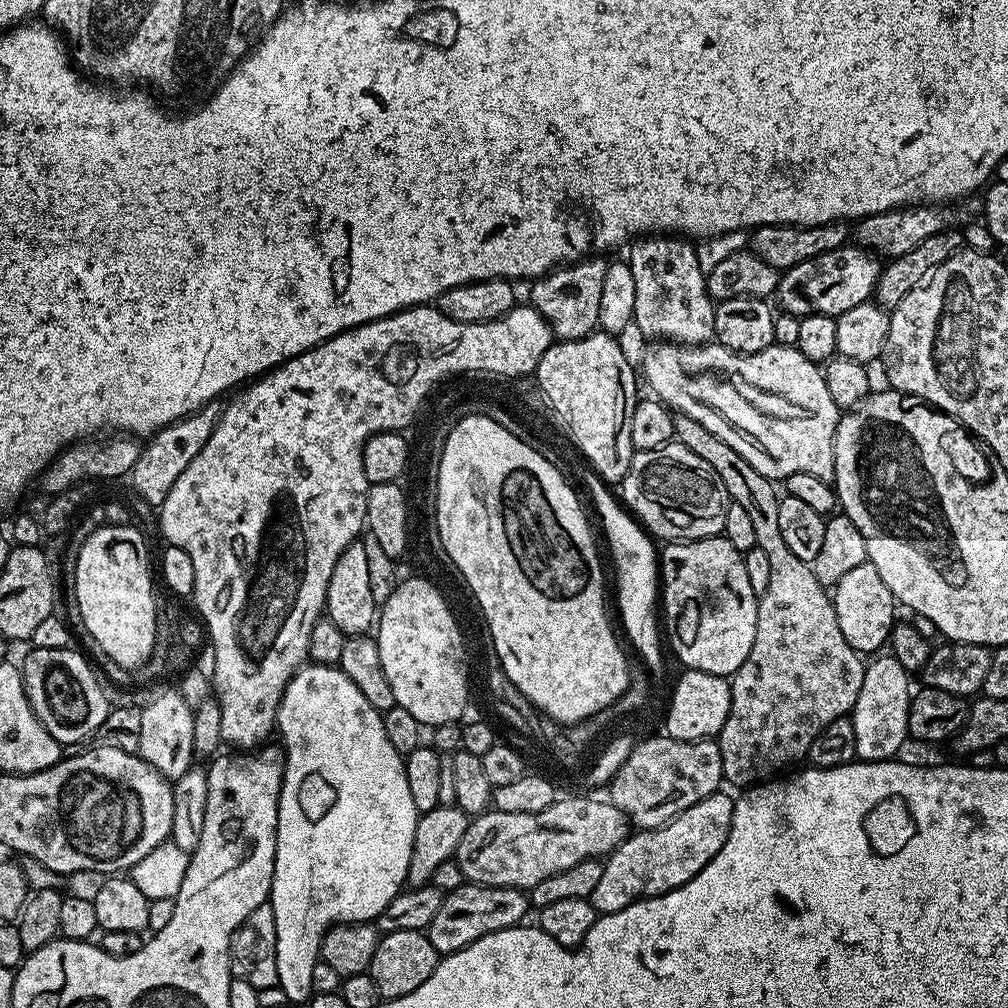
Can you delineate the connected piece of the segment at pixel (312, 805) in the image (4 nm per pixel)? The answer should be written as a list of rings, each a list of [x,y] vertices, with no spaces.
[[[305,663],[300,671],[286,686],[280,709],[276,715],[276,728],[284,735],[284,781],[278,802],[278,818],[276,819],[276,861],[274,862],[274,878],[272,879],[272,895],[270,903],[274,912],[274,925],[277,930],[277,972],[278,986],[285,992],[288,1004],[300,1004],[311,1001],[314,993],[310,982],[310,973],[316,961],[320,959],[320,944],[325,934],[336,924],[362,924],[375,921],[390,906],[390,902],[405,887],[410,866],[410,854],[414,846],[414,830],[418,813],[414,806],[414,798],[410,798],[410,786],[406,782],[404,757],[390,746],[390,738],[386,738],[382,713],[346,678],[346,674],[338,666],[330,664]]]

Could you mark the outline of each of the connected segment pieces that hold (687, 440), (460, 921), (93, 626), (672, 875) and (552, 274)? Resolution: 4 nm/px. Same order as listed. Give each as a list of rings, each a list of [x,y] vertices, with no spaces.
[[[676,412],[675,415],[673,415],[672,421],[674,422],[674,430],[676,431],[675,439],[686,450],[698,454],[698,458],[702,458],[702,462],[708,463],[709,466],[714,466],[714,470],[718,470],[718,478],[722,478],[722,486],[726,486],[731,503],[745,508],[747,516],[754,522],[756,547],[766,550],[766,555],[770,562],[770,586],[766,586],[766,590],[759,597],[756,605],[754,646],[750,646],[750,654],[746,654],[746,662],[742,662],[742,666],[738,666],[738,670],[733,672],[730,677],[730,683],[732,685],[730,714],[726,718],[726,722],[722,726],[718,737],[724,780],[727,781],[727,783],[737,784],[737,789],[744,790],[751,785],[773,779],[777,774],[783,773],[780,771],[782,771],[787,764],[792,764],[795,760],[803,761],[805,757],[807,757],[814,738],[818,734],[822,734],[822,730],[826,730],[826,726],[830,726],[830,722],[834,722],[838,718],[848,716],[849,713],[851,713],[853,706],[858,702],[858,694],[862,690],[862,678],[864,677],[866,664],[865,661],[860,661],[863,660],[861,653],[855,652],[855,650],[852,649],[850,642],[846,642],[846,637],[842,634],[842,629],[838,627],[838,614],[832,605],[832,597],[829,589],[818,582],[811,563],[802,558],[798,558],[798,554],[794,554],[794,550],[790,550],[790,546],[786,546],[786,541],[782,538],[782,530],[778,528],[778,506],[780,505],[781,497],[779,495],[776,496],[777,485],[773,483],[773,481],[767,480],[762,474],[758,474],[758,470],[754,470],[754,466],[750,466],[750,462],[746,462],[746,458],[742,458],[742,454],[738,454],[738,450],[734,450],[734,446],[726,446],[726,442],[722,442],[722,438],[718,438],[718,434],[710,434],[710,430],[706,430],[706,426],[702,426],[702,422],[694,422],[694,418],[690,418],[681,412]]]
[[[462,883],[445,895],[438,914],[434,914],[434,922],[430,922],[426,929],[430,946],[434,946],[434,950],[441,954],[457,952],[478,942],[478,938],[486,934],[517,927],[527,912],[530,912],[530,896],[527,891],[519,888],[491,888],[485,884]]]
[[[131,523],[129,524],[108,524],[107,526],[99,527],[96,532],[90,533],[86,538],[84,545],[80,548],[77,560],[77,572],[76,580],[74,583],[74,597],[78,602],[78,609],[81,610],[82,620],[86,624],[87,630],[93,634],[94,639],[98,642],[98,646],[102,646],[106,650],[106,654],[114,661],[118,662],[118,665],[122,668],[136,670],[147,661],[151,656],[151,652],[154,650],[155,638],[156,638],[156,626],[155,626],[155,595],[152,590],[152,572],[148,569],[148,544],[144,541],[144,536],[138,529],[134,528]]]
[[[717,790],[702,798],[702,802],[682,810],[669,824],[633,831],[604,860],[602,879],[590,897],[597,913],[609,916],[649,896],[673,892],[693,880],[712,861],[714,854],[722,850],[732,829],[733,814],[733,797]]]
[[[585,258],[554,268],[531,281],[531,307],[542,314],[557,341],[581,340],[597,331],[600,322],[602,285],[606,279],[608,266],[607,259]]]

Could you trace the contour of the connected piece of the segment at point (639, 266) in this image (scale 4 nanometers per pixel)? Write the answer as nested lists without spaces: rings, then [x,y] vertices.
[[[648,234],[631,245],[632,253],[626,256],[630,274],[634,274],[634,321],[635,331],[649,336],[652,342],[678,344],[706,344],[715,337],[714,314],[716,304],[708,296],[705,272],[698,266],[696,244],[676,234]]]

